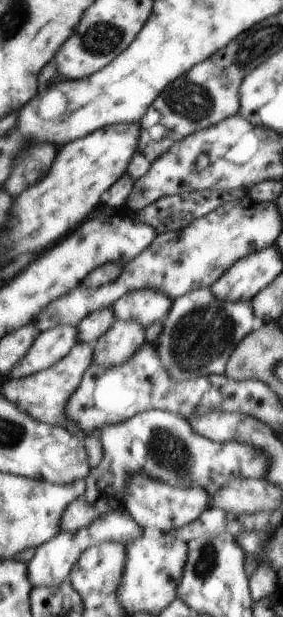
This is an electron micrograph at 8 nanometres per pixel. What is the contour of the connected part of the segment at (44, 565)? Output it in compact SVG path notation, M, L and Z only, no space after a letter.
M122 509L98 518L90 527L80 531L69 532L63 530L58 536L52 538L47 544L41 545L38 551L35 551L34 557L28 563L30 581L35 588L62 585L62 583L70 581L74 566L80 561L82 554L87 549L108 542L118 542L127 546L138 541L145 533L133 516L128 511L122 511Z

